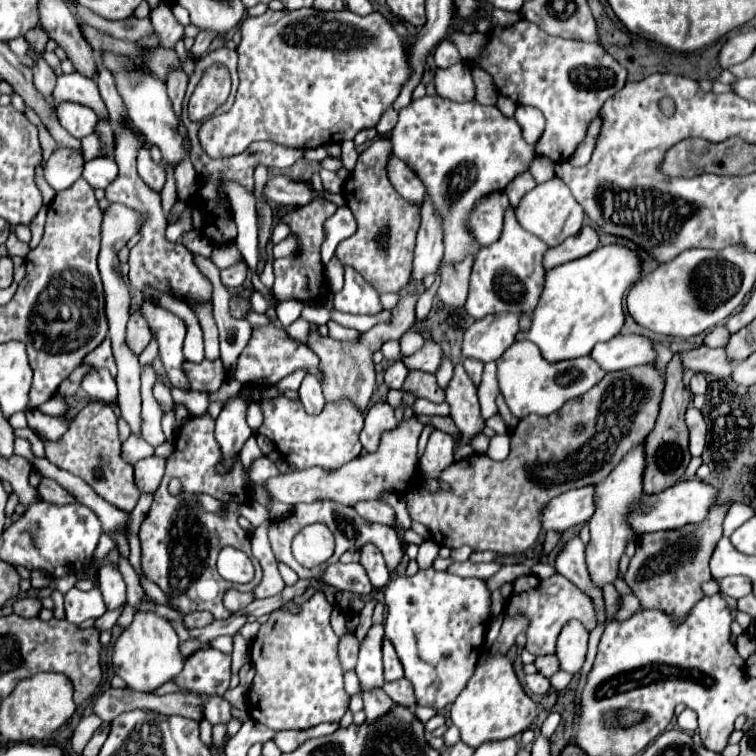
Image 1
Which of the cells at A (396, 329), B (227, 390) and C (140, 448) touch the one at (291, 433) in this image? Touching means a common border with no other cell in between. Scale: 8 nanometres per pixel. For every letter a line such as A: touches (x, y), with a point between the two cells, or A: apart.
A: touches (347, 401)
B: apart
C: apart

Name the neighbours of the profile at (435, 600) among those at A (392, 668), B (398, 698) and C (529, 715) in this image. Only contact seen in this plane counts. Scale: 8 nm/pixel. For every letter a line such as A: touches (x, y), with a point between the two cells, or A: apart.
A: touches (396, 654)
B: touches (412, 688)
C: touches (465, 686)

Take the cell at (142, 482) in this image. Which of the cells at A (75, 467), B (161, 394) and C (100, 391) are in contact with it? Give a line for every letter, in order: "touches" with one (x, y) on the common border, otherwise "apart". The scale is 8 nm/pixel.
A: touches (134, 481)
B: apart
C: apart

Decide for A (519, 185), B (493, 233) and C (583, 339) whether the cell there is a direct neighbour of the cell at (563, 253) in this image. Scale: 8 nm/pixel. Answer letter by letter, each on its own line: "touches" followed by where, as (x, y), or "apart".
A: apart
B: apart
C: touches (574, 259)

